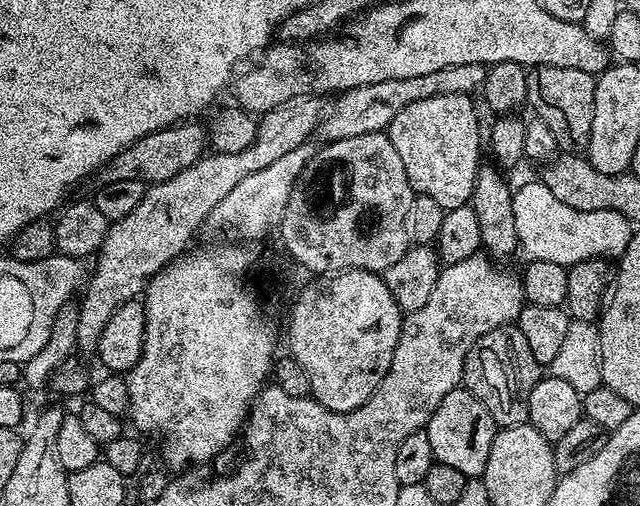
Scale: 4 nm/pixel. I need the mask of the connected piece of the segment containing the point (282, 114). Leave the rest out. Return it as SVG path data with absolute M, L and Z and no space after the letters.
M301 95L292 97L292 101L284 101L284 105L276 105L276 109L261 112L258 132L248 149L240 149L240 153L203 155L174 177L149 184L140 205L136 205L128 217L111 222L104 241L98 246L93 260L94 271L92 267L78 303L76 341L79 352L97 352L100 333L104 333L104 325L108 325L112 313L129 299L139 298L150 278L191 246L190 238L197 233L198 226L201 228L205 224L208 213L212 213L212 209L216 209L216 205L224 201L224 197L228 197L248 173L272 165L272 161L284 157L284 153L292 153L292 149L308 142L322 121L322 103L317 95Z

